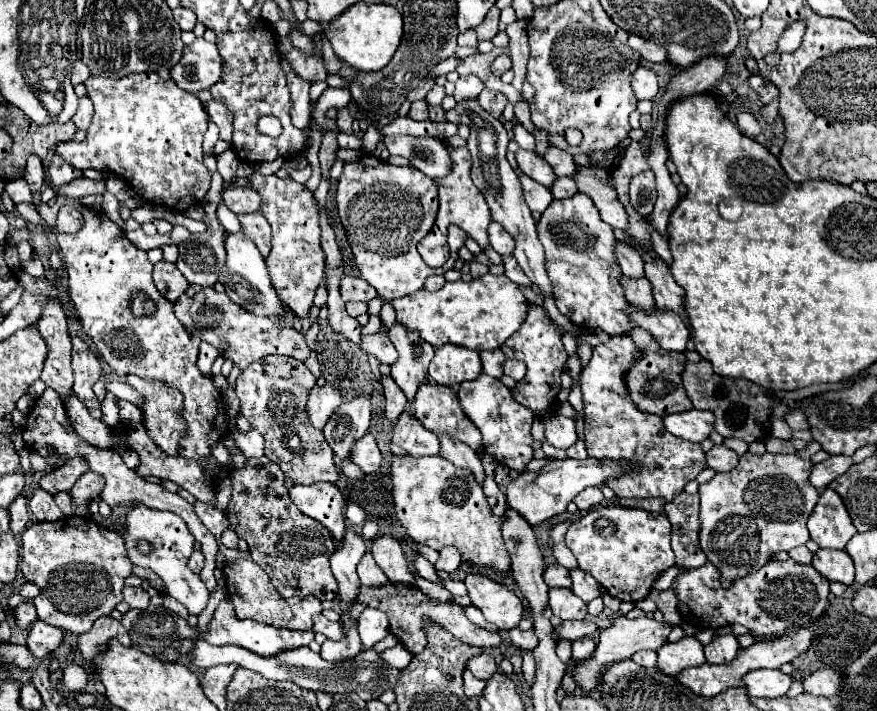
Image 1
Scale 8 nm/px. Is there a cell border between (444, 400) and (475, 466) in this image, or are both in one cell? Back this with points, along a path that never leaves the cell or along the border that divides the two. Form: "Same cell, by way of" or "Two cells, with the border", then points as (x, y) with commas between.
Two cells, with the border (437, 433), (446, 433), (447, 435), (455, 436), (457, 439), (460, 439), (462, 442), (468, 444), (468, 446), (472, 448), (472, 450), (478, 452)

